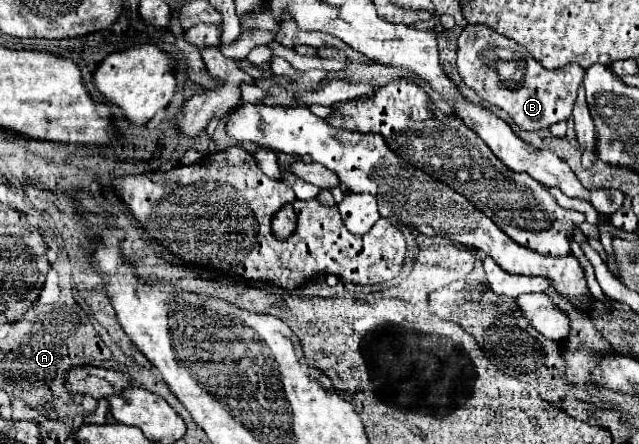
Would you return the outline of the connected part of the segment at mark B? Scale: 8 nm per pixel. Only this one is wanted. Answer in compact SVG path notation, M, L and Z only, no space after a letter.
M469 24L463 28L457 40L457 72L461 80L483 98L485 104L493 104L507 112L523 130L541 130L555 122L567 120L577 98L577 88L585 78L585 70L577 68L577 64L545 70L515 40L505 38L483 24Z

